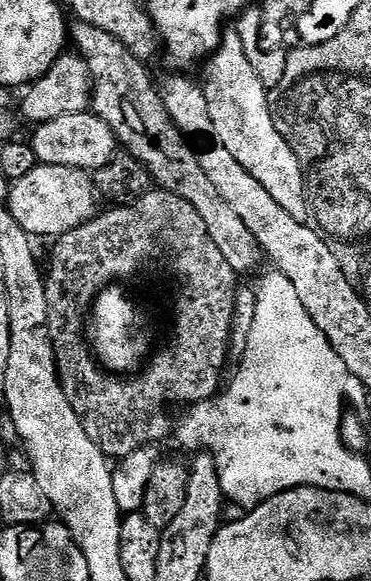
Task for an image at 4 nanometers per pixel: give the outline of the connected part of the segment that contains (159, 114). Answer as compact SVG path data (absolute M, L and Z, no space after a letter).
M80 20L74 23L74 26L73 23L71 26L72 45L73 42L77 45L74 46L76 53L81 55L87 64L90 76L93 77L92 113L96 114L99 120L107 123L113 135L117 137L118 147L140 162L160 189L173 190L184 202L188 202L191 208L195 208L195 212L199 212L203 224L207 224L207 233L210 234L211 240L215 240L215 248L219 248L219 252L227 260L227 264L231 264L235 273L238 276L251 273L260 262L263 262L261 245L257 243L255 236L251 236L251 228L247 228L247 224L239 220L239 216L225 203L223 196L219 196L219 191L214 188L211 179L203 172L197 159L197 153L189 145L189 139L171 120L161 99L158 83L156 81L153 83L153 78L149 75L148 68L145 67L148 65L142 59L136 58L127 48L127 44L115 40L111 32L103 32L103 28L95 28L95 24L87 24Z

